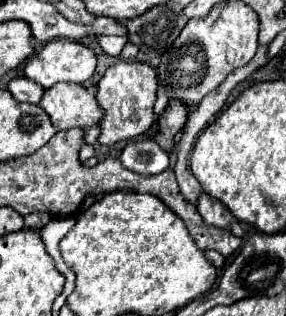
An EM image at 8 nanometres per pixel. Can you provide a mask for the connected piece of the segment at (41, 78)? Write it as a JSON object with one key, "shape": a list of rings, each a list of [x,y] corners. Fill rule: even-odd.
{"shape":[[[52,40],[28,60],[24,74],[40,86],[52,88],[58,82],[84,84],[94,70],[94,50],[72,40]]]}

